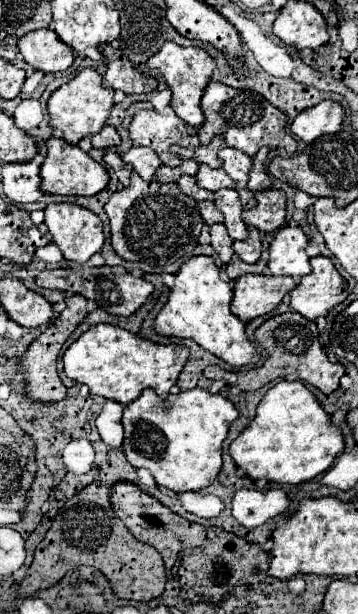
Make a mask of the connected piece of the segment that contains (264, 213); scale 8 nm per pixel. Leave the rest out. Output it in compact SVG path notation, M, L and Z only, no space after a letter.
M279 190L255 192L257 208L243 212L243 222L255 226L259 232L275 232L285 224L287 214L287 196Z

